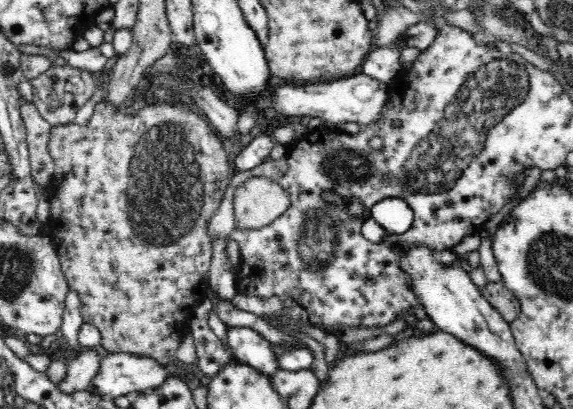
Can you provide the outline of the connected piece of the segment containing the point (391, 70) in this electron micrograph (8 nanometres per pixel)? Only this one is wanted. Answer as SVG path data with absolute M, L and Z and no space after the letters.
M408 29L387 46L375 48L362 68L363 74L386 85L397 78L397 75L403 70L399 58L401 51L405 48L404 44L409 42L409 33L407 32Z

